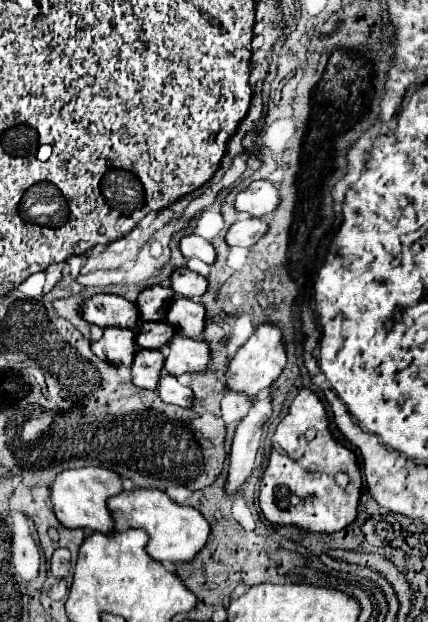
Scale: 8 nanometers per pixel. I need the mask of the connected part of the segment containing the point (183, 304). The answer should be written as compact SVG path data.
M174 298L164 322L170 324L178 334L198 338L204 330L204 306L198 300Z

